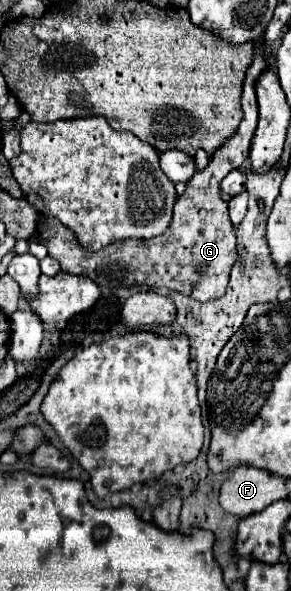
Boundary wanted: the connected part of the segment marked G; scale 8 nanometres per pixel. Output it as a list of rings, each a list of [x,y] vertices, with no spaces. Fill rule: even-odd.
[[[258,50],[246,72],[244,92],[242,92],[244,118],[238,130],[214,152],[208,166],[196,172],[194,178],[186,184],[186,192],[176,200],[172,222],[164,234],[148,240],[126,238],[102,250],[86,252],[84,248],[80,248],[76,234],[70,228],[64,228],[64,224],[60,224],[56,218],[46,218],[46,216],[40,218],[38,234],[46,240],[44,246],[48,248],[48,254],[60,262],[64,272],[86,276],[100,286],[118,286],[124,274],[128,274],[130,278],[134,278],[138,286],[176,290],[200,302],[216,300],[226,292],[230,268],[236,262],[236,236],[228,216],[228,204],[222,200],[220,182],[230,170],[240,168],[248,160],[250,142],[258,122],[254,80],[262,74],[264,68],[266,68],[266,60]]]

